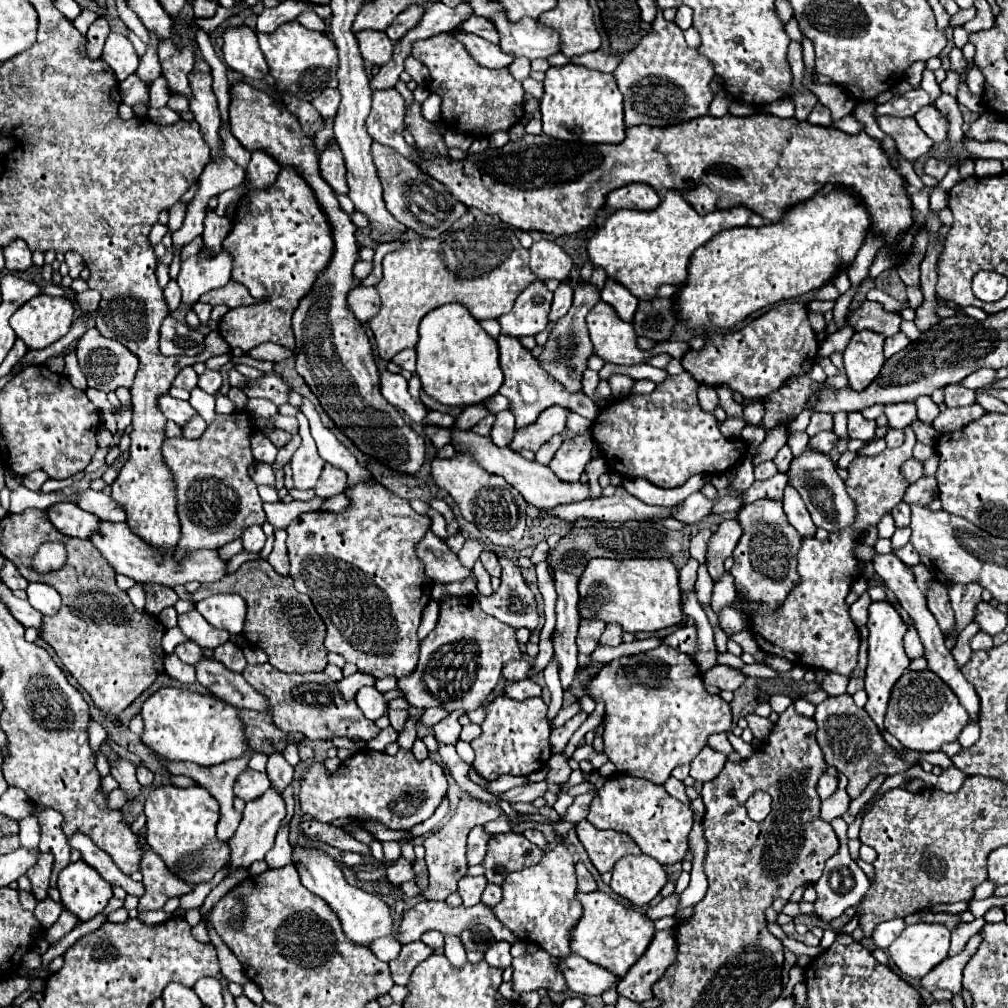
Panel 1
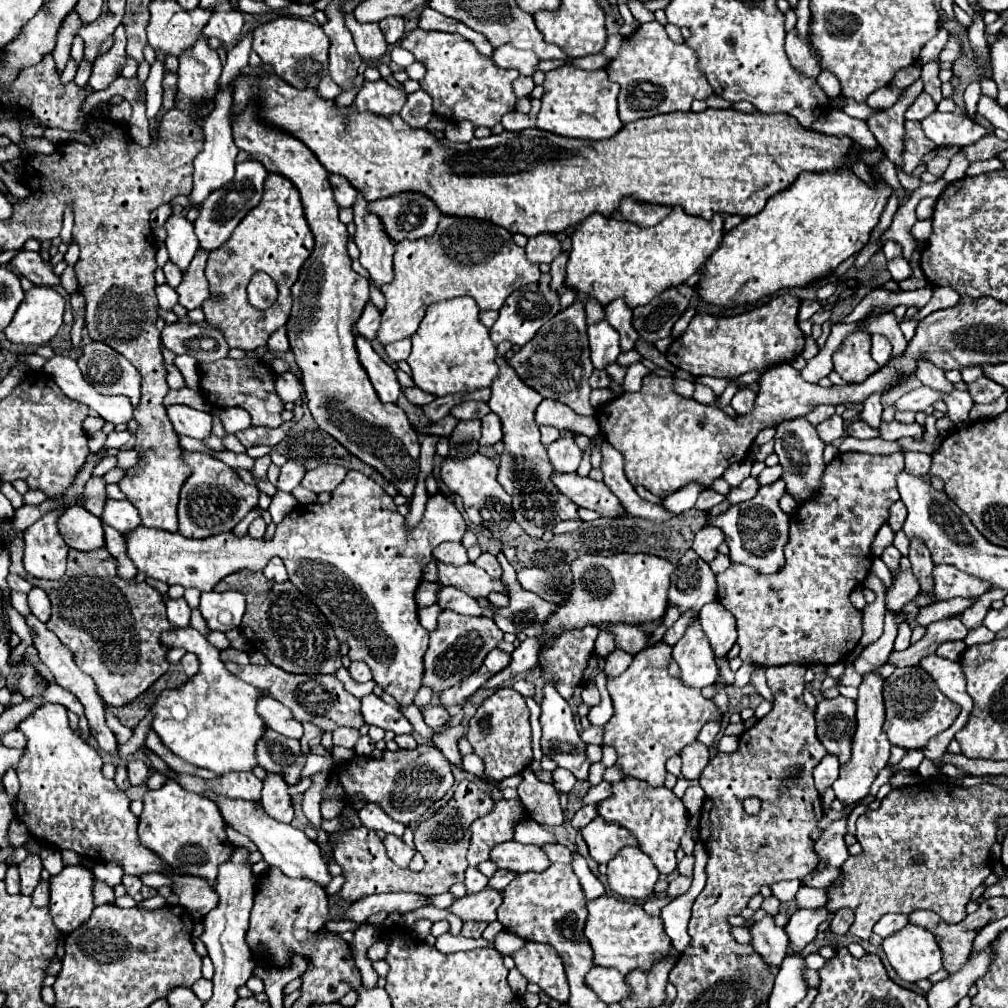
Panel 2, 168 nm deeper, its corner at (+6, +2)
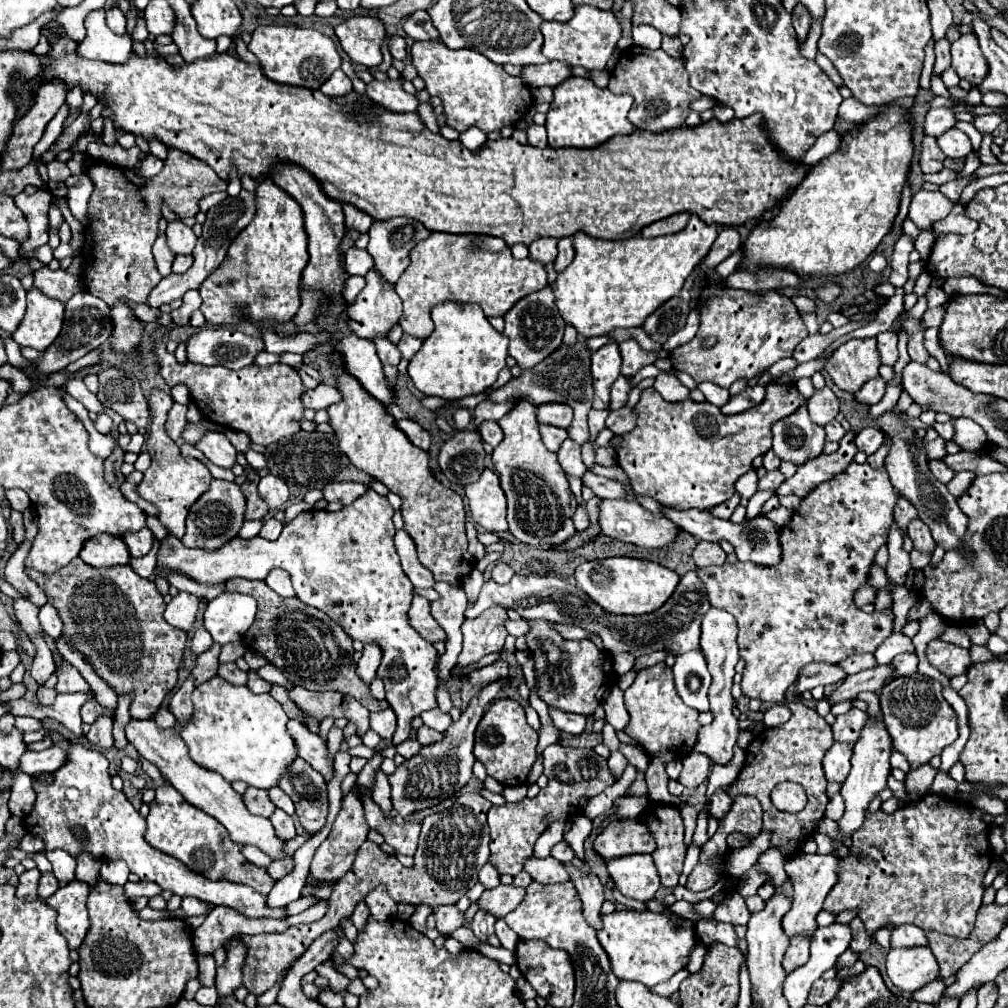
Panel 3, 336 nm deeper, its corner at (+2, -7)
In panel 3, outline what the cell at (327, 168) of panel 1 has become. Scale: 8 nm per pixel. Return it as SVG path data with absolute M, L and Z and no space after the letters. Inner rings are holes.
M343 203L343 213L345 213L345 225L349 229L357 229L359 233L367 233L373 219L369 215L365 215L361 209L349 205L349 203Z

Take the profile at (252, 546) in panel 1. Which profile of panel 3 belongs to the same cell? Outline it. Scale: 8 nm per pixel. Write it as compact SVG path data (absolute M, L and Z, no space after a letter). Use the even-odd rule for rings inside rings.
M267 519L259 535L261 535L263 539L269 539L269 541L275 541L275 539L279 537L281 529L283 529L283 525L281 525L279 521L275 521L275 519Z

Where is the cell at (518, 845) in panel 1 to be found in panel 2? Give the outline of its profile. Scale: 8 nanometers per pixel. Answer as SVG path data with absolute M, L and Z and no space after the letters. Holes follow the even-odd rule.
M515 840L497 844L491 850L491 860L505 870L511 872L541 872L549 868L549 858L543 854L539 846L525 846Z

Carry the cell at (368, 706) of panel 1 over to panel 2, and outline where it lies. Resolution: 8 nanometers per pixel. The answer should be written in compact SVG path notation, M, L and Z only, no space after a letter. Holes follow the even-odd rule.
M369 694L369 696L361 698L361 714L363 714L367 724L379 726L383 730L391 730L395 734L411 734L413 732L413 726L401 714L401 710L385 704L375 694Z

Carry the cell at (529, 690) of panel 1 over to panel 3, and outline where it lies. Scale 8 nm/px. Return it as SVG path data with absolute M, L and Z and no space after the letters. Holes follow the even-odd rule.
M549 707L549 715L555 723L557 729L561 731L567 731L567 733L583 733L585 731L585 717L583 715L577 715L577 713L565 713L565 711L559 711L557 707Z

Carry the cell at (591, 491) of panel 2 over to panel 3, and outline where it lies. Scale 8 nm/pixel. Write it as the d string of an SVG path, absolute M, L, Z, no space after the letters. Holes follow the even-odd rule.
M601 499L601 503L599 503L599 525L601 525L603 535L625 541L625 543L633 543L639 547L665 547L675 539L675 533L677 533L677 525L673 525L667 517L651 515L637 501L627 501L627 499L621 499L621 501Z

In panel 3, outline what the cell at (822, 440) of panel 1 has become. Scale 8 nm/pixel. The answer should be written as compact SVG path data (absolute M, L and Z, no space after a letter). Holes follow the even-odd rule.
M831 421L831 423L825 425L825 433L827 433L827 441L837 441L839 443L847 431L841 427L839 421Z

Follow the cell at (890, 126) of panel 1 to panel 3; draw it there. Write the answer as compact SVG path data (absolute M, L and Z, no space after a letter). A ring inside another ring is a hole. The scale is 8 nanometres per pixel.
M925 135L923 143L921 143L921 159L919 159L921 171L923 173L937 173L943 169L943 161L945 161L945 155L937 147L937 139Z

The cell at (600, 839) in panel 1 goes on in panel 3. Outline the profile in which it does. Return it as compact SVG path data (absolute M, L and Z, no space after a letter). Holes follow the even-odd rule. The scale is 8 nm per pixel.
M637 819L609 821L593 839L593 849L603 861L633 853L653 853L655 843L647 827Z

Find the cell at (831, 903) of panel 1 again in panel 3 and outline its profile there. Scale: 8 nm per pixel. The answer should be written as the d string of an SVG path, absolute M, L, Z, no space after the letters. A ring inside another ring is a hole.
M801 933L791 937L789 949L787 949L785 959L783 959L783 967L787 973L801 967L809 959L809 945L811 945L811 937L803 937Z

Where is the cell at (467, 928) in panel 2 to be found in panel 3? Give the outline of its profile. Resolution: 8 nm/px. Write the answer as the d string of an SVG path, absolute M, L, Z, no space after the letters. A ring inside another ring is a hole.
M477 911L477 915L473 917L473 923L471 923L471 929L473 929L477 939L487 941L489 935L493 933L493 925L495 925L495 919L491 915L485 915L483 911Z

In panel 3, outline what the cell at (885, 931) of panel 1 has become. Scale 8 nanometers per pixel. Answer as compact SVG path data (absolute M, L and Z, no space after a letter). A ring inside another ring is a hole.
M905 923L893 929L891 947L919 947L919 945L927 945L927 939L921 927Z

